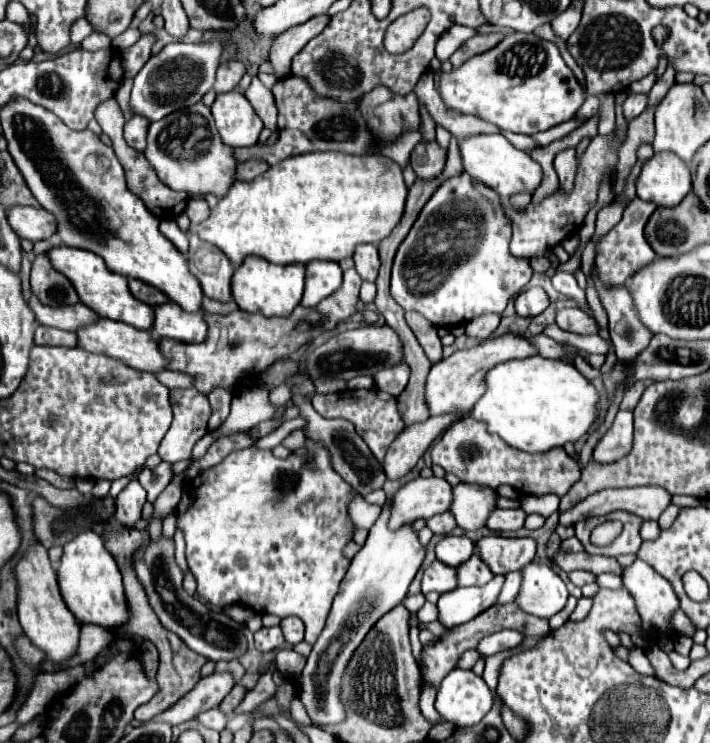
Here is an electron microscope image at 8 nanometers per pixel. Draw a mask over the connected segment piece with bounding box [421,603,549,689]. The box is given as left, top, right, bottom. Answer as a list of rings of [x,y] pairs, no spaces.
[[[495,603],[491,609],[479,613],[479,617],[475,617],[475,619],[463,623],[463,625],[451,627],[449,633],[445,633],[441,639],[437,639],[435,645],[423,647],[423,651],[421,651],[421,685],[431,685],[431,687],[439,689],[439,683],[447,677],[449,671],[453,671],[457,667],[457,661],[465,651],[475,649],[483,637],[493,635],[493,633],[503,631],[503,629],[521,629],[527,637],[547,635],[549,633],[549,623],[547,623],[547,619],[531,617],[531,615],[523,613],[517,603],[505,603],[505,605]]]

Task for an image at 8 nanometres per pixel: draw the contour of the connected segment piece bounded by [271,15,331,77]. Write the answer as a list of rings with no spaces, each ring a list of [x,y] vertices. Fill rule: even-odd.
[[[329,15],[311,17],[307,23],[295,25],[277,37],[271,49],[271,63],[275,67],[277,77],[283,77],[291,69],[291,59],[295,57],[295,53],[299,53],[313,37],[317,37],[329,21]]]

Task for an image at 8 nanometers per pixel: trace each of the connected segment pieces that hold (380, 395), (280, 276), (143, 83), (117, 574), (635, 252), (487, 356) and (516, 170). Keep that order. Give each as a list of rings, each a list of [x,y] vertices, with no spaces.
[[[355,389],[353,395],[351,395],[351,391],[339,391],[339,393],[331,393],[331,395],[315,395],[313,407],[321,417],[339,417],[339,419],[351,421],[355,425],[357,433],[365,439],[365,443],[369,445],[369,449],[373,451],[373,455],[379,461],[383,461],[389,445],[405,427],[401,415],[399,415],[399,409],[397,409],[397,399],[379,389]]]
[[[249,255],[233,273],[231,293],[239,309],[249,313],[263,313],[265,317],[281,315],[287,317],[299,305],[303,297],[305,265],[273,265],[263,257]]]
[[[221,41],[209,43],[169,43],[157,55],[143,65],[143,69],[135,75],[135,85],[131,89],[131,107],[137,115],[143,115],[151,121],[159,121],[165,115],[195,105],[201,97],[213,87],[215,71],[219,67],[223,45]]]
[[[87,529],[79,533],[73,541],[63,547],[61,567],[59,567],[59,587],[61,595],[69,607],[69,611],[81,623],[101,625],[105,629],[119,629],[129,621],[129,605],[121,581],[121,571],[113,559],[113,555],[105,549],[99,535]]]
[[[639,197],[631,199],[631,203],[625,207],[623,219],[615,227],[611,227],[611,231],[597,243],[595,265],[597,265],[599,277],[607,285],[623,285],[631,277],[631,273],[635,273],[643,265],[649,265],[649,261],[653,261],[657,257],[643,235],[643,227],[647,223],[647,219],[651,217],[651,213],[655,211],[655,207],[657,205],[651,205],[649,201],[643,201]]]
[[[505,333],[493,339],[485,339],[475,347],[455,351],[451,357],[441,359],[435,363],[429,371],[427,385],[425,385],[425,399],[429,405],[431,415],[443,415],[451,411],[469,411],[475,401],[485,393],[485,375],[489,369],[493,369],[497,363],[509,361],[509,359],[525,359],[535,355],[537,349],[525,335],[515,335],[515,333]]]
[[[475,135],[459,143],[463,167],[469,175],[483,181],[491,189],[495,189],[503,199],[509,199],[517,193],[535,193],[535,189],[543,181],[541,165],[535,163],[525,151],[515,149],[503,135]]]

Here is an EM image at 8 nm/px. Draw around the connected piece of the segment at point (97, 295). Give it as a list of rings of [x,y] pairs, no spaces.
[[[59,245],[59,247],[51,247],[47,251],[47,257],[53,265],[55,271],[63,273],[75,287],[79,299],[83,305],[87,305],[89,309],[93,309],[95,313],[99,313],[105,319],[113,319],[113,321],[123,321],[127,325],[133,325],[135,329],[143,329],[149,331],[153,325],[153,307],[131,297],[129,285],[127,285],[127,277],[111,273],[101,257],[95,257],[95,253],[85,251],[85,249],[75,249],[75,247],[67,247],[67,245]]]

